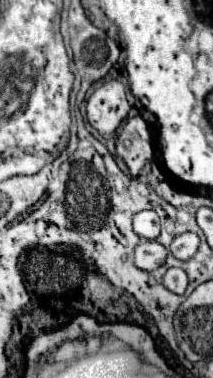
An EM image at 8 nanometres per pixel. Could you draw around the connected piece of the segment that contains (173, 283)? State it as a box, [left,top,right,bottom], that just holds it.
[163,267,187,295]

